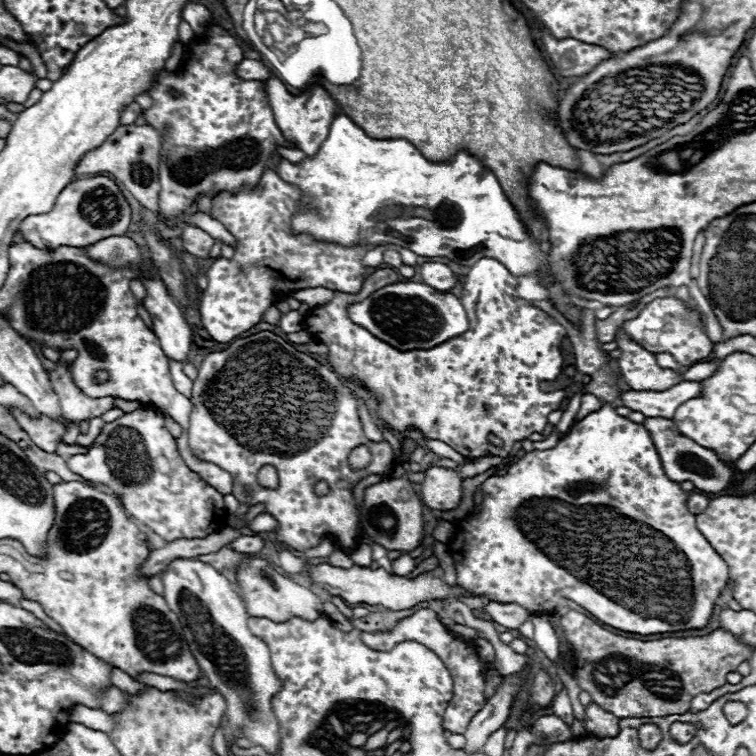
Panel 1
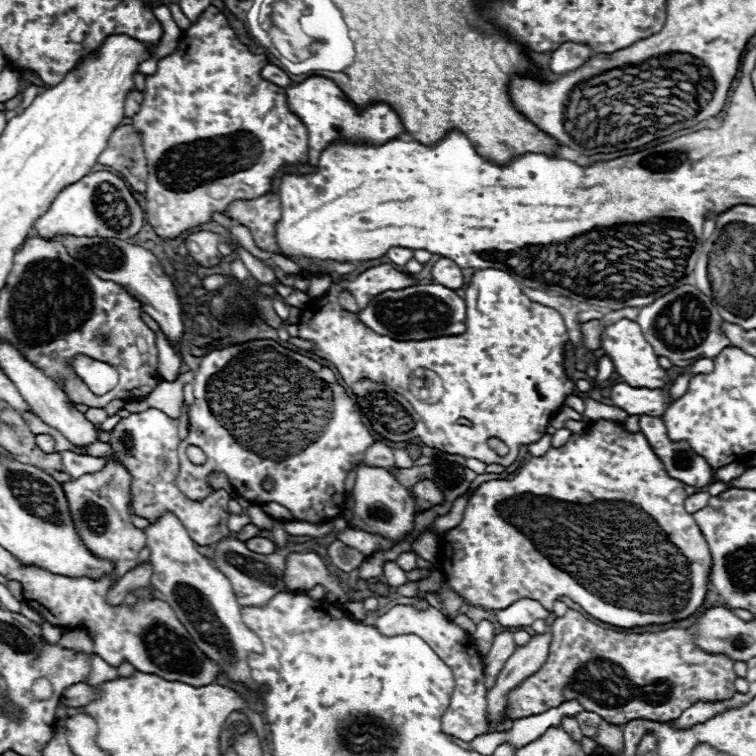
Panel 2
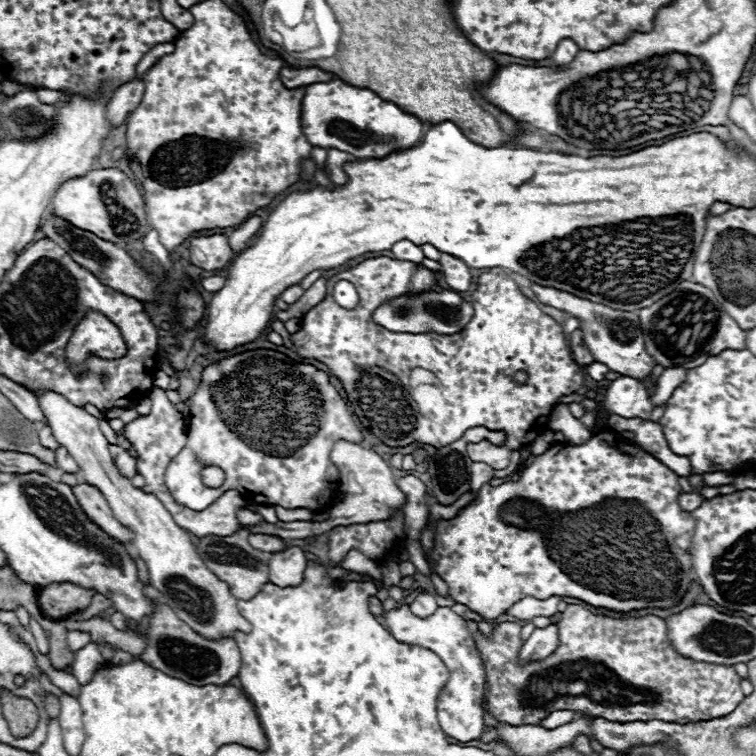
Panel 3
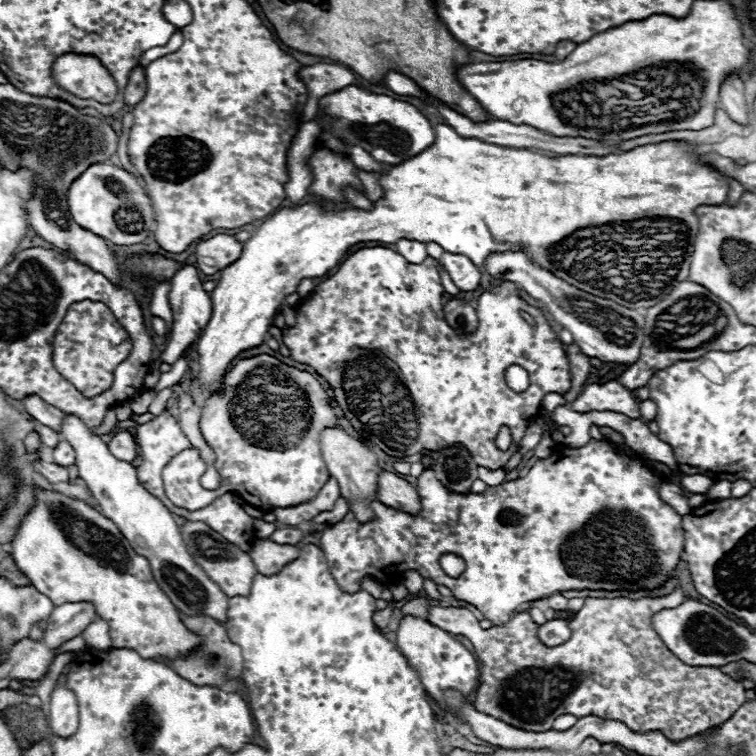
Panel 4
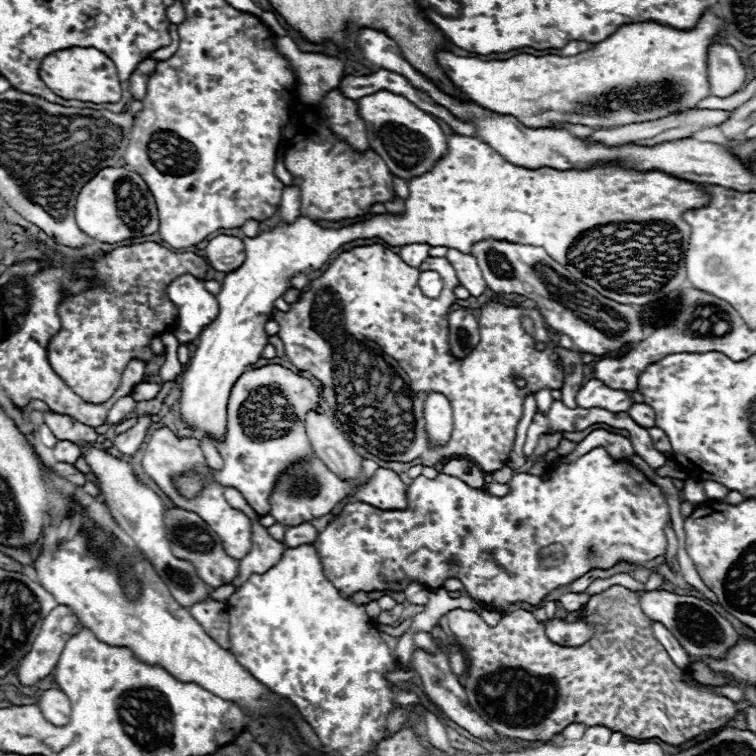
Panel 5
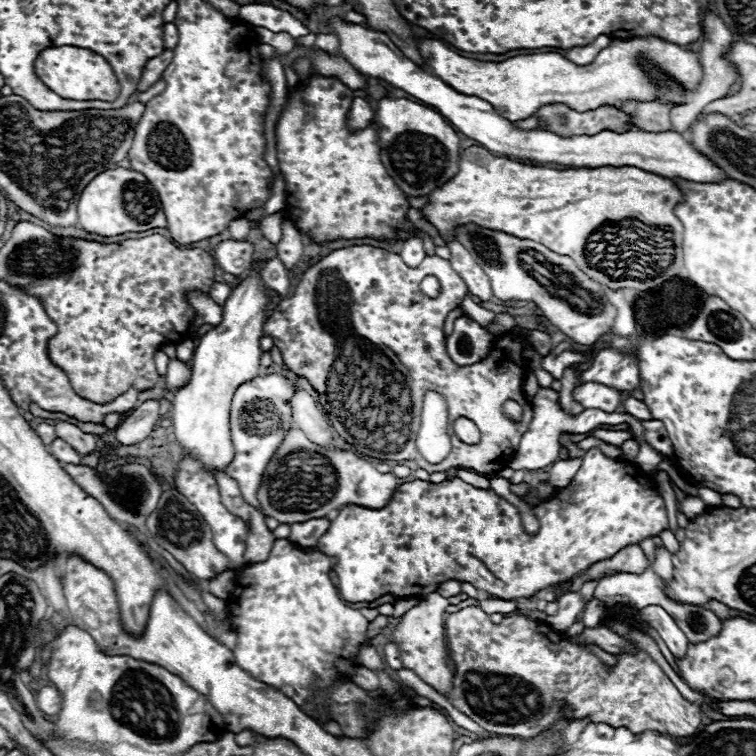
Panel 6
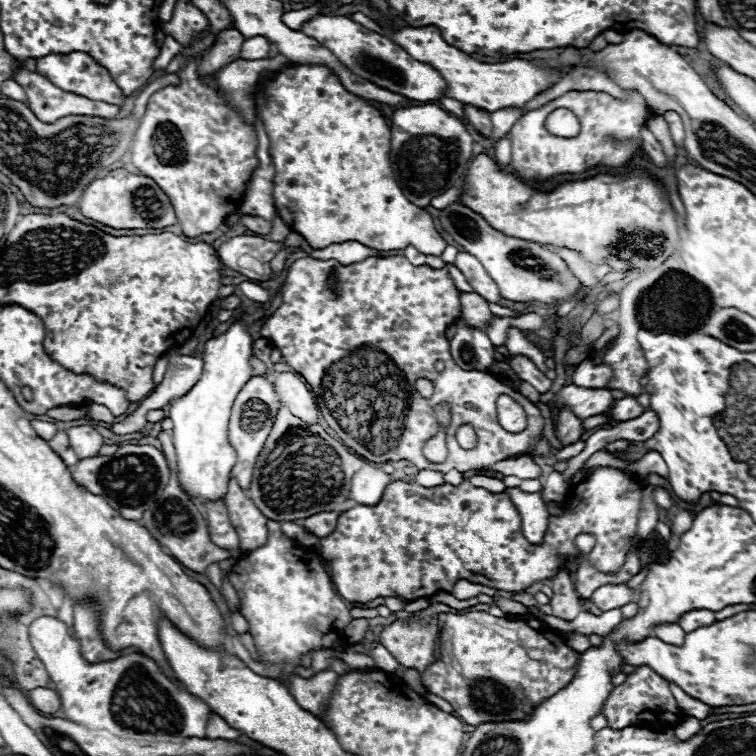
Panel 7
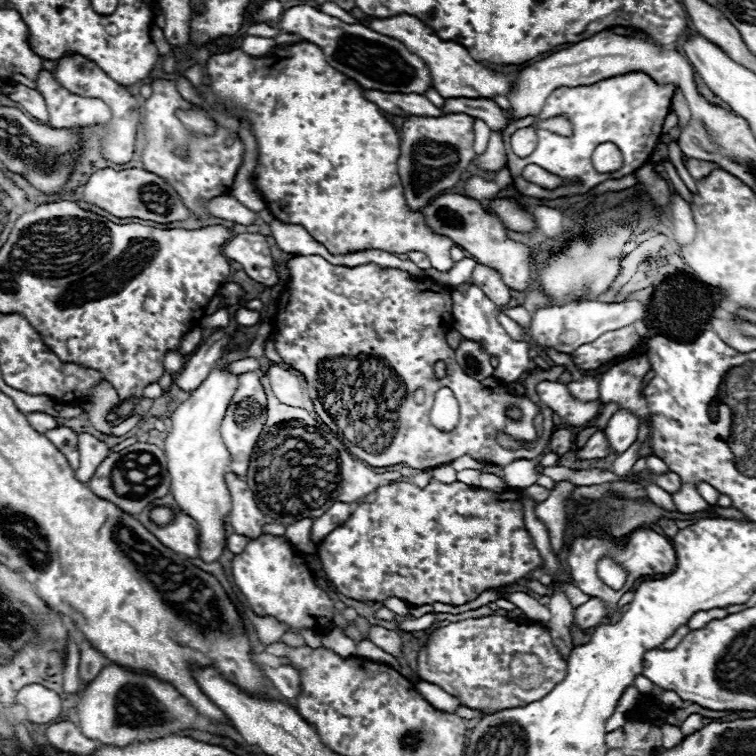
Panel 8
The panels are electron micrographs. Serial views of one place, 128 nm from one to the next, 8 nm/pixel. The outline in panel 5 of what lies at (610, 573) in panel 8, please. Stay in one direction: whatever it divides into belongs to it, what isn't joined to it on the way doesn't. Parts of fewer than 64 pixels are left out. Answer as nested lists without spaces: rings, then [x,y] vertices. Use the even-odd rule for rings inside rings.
[[[592,448],[590,452],[586,452],[584,456],[580,456],[576,462],[572,464],[554,464],[550,470],[550,476],[540,478],[540,476],[532,476],[532,474],[516,474],[516,480],[510,482],[510,494],[498,498],[492,496],[490,492],[482,490],[482,488],[472,488],[468,484],[464,484],[460,478],[448,476],[448,474],[438,474],[434,480],[428,480],[424,476],[418,476],[406,490],[408,496],[408,508],[404,510],[380,510],[374,508],[370,504],[364,502],[348,502],[344,506],[344,510],[318,534],[314,546],[320,552],[322,564],[324,564],[324,574],[328,576],[328,580],[332,580],[332,584],[344,592],[344,594],[354,594],[354,592],[374,592],[374,590],[398,590],[398,586],[408,586],[410,582],[418,582],[426,588],[440,588],[448,578],[458,578],[466,592],[478,600],[482,600],[486,606],[498,608],[502,612],[506,612],[506,604],[512,602],[528,602],[528,604],[540,604],[542,598],[558,588],[558,586],[566,586],[570,582],[574,582],[576,578],[584,576],[586,572],[590,572],[592,568],[612,568],[614,564],[618,564],[620,560],[628,560],[628,562],[636,562],[636,564],[644,564],[656,556],[664,556],[666,552],[666,536],[664,536],[664,526],[668,516],[668,504],[660,492],[660,488],[656,484],[652,484],[638,468],[634,468],[630,462],[626,460],[616,460],[612,458],[604,448]]]

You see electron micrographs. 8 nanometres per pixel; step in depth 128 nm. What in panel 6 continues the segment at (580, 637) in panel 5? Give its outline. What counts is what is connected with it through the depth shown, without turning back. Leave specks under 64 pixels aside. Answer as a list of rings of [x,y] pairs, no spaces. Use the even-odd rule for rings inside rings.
[[[598,626],[598,628],[586,628],[582,638],[586,642],[594,642],[598,644],[602,650],[610,652],[610,654],[622,654],[622,652],[634,652],[634,644],[620,638],[616,632],[608,630],[606,626]]]

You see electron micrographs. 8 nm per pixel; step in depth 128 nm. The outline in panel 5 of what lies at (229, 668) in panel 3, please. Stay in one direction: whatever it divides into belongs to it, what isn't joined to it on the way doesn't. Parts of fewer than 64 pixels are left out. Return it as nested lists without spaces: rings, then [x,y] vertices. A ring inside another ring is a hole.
[[[206,600],[190,608],[192,618],[204,628],[204,632],[214,638],[222,648],[230,648],[228,636],[228,614],[226,604],[216,600]]]

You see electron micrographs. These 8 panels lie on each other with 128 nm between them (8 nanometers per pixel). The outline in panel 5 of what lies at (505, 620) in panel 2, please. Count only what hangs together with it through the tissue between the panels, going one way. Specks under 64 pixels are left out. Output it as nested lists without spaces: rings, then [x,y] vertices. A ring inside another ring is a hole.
[[[568,592],[568,594],[564,594],[564,596],[560,596],[558,598],[558,602],[562,604],[562,608],[566,610],[566,612],[574,612],[574,610],[582,610],[586,604],[588,604],[588,600],[590,600],[592,596],[590,594],[586,594],[586,592]]]

